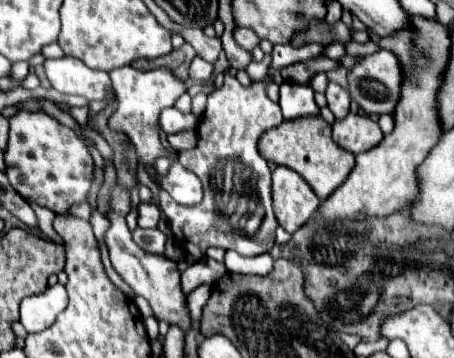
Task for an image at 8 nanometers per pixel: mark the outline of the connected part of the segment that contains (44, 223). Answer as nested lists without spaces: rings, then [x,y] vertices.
[[[30,201],[27,202],[33,211],[37,213],[37,219],[39,219],[39,229],[41,229],[41,231],[43,231],[43,233],[51,239],[51,241],[59,241],[59,245],[63,245],[63,241],[57,237],[57,233],[55,233],[55,231],[53,231],[53,227],[51,227],[55,213],[53,213],[51,209],[45,209],[45,207],[41,207]]]

